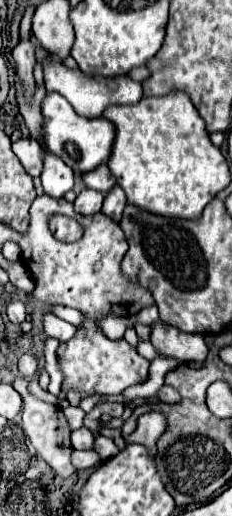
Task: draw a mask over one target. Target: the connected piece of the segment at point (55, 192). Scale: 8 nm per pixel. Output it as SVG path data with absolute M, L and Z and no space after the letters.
M46 152L46 156L44 156L44 170L42 170L40 178L42 178L44 192L52 198L62 198L74 186L72 168L68 168L62 162L62 158L58 158L52 152Z

